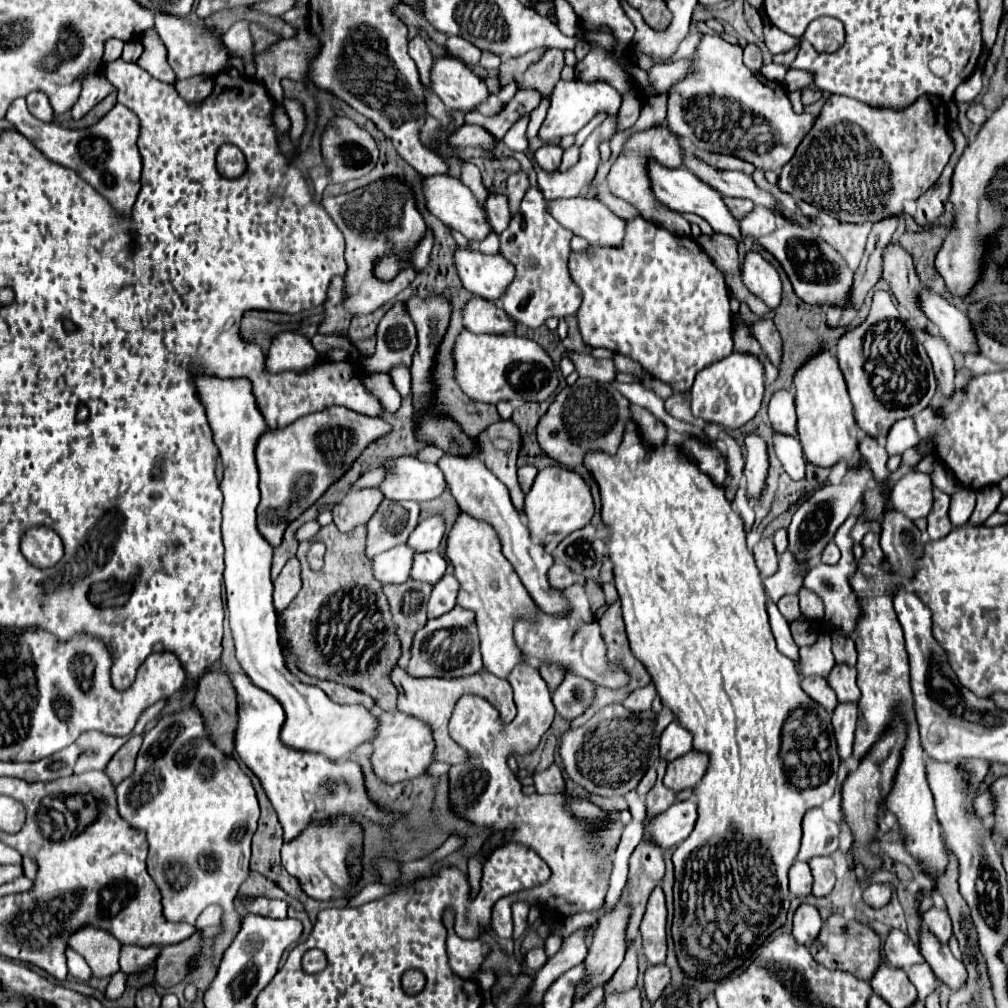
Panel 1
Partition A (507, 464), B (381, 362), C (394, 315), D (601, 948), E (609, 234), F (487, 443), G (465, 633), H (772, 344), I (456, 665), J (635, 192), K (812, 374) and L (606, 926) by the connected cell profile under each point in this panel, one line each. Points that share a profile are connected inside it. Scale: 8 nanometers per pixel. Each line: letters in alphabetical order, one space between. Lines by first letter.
A F
B C
D L
E
G I
H
J
K

